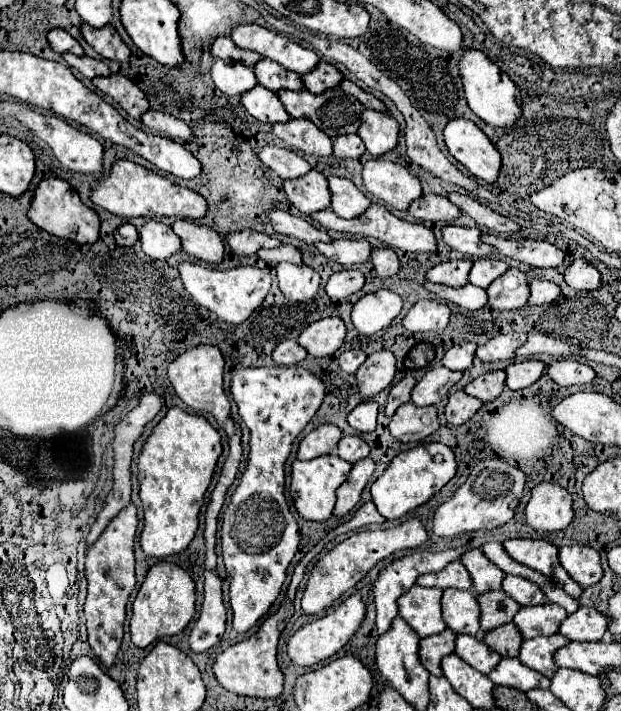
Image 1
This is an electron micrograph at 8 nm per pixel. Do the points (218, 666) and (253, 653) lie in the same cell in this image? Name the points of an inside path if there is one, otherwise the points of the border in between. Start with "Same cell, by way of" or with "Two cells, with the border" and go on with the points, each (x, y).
Same cell, by way of (235, 659)

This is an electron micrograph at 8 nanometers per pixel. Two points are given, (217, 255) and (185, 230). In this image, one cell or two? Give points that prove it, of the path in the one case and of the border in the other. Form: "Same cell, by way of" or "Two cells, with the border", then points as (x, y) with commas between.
Same cell, by way of (201, 243)

